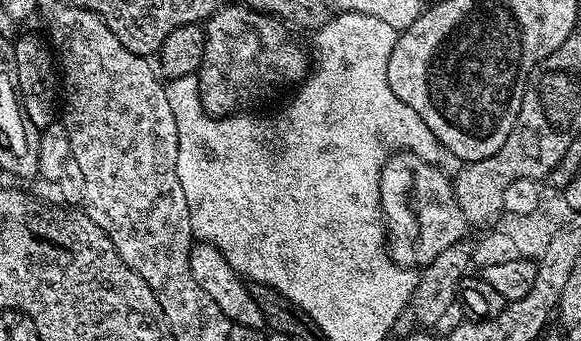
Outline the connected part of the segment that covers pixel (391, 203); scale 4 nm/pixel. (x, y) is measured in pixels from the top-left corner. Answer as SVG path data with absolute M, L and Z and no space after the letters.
M405 150L390 155L382 168L380 202L386 247L390 259L400 266L417 269L467 235L468 225L454 197L451 177L446 177L442 170L437 164L424 162L415 152Z

